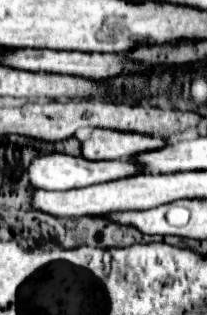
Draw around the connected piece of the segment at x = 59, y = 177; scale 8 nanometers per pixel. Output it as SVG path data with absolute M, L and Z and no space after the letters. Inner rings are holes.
M60 152L40 154L28 166L30 184L34 188L42 188L42 190L72 190L78 186L90 186L90 184L114 180L114 178L124 178L126 174L138 174L138 168L130 160L128 162L122 162L122 160L92 162L92 160L82 158L82 156L76 158L76 156L68 156L68 154L60 154Z

